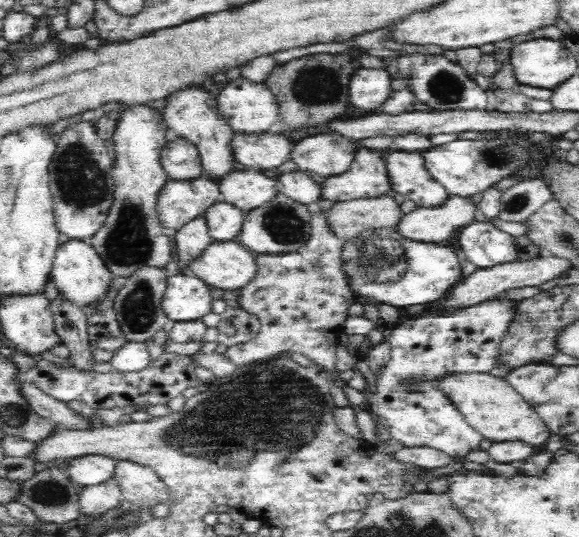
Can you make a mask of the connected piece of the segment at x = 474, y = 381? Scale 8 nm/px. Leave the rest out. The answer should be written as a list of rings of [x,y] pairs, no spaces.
[[[451,374],[441,380],[444,390],[461,414],[479,434],[493,443],[521,442],[529,447],[541,446],[552,435],[546,422],[534,408],[504,379],[483,374]]]

